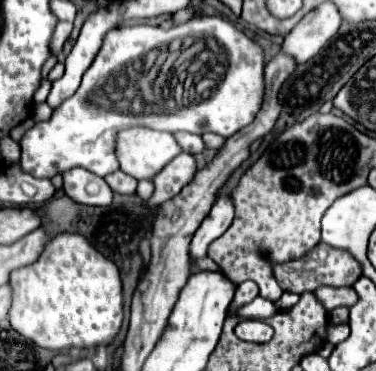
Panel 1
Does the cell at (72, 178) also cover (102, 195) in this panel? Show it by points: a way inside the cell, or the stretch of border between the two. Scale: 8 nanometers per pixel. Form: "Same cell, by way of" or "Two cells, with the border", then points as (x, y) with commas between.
Same cell, by way of (81, 185), (83, 198), (102, 196)

